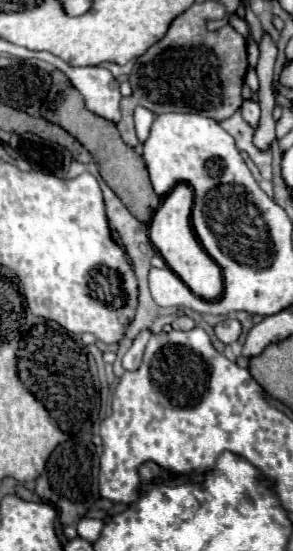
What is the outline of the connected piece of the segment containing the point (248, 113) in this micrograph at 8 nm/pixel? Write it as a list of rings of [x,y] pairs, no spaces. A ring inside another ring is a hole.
[[[246,100],[246,102],[242,104],[240,112],[242,112],[242,118],[250,124],[250,128],[256,130],[256,128],[258,128],[258,120],[260,120],[260,106],[258,106],[258,102]]]

